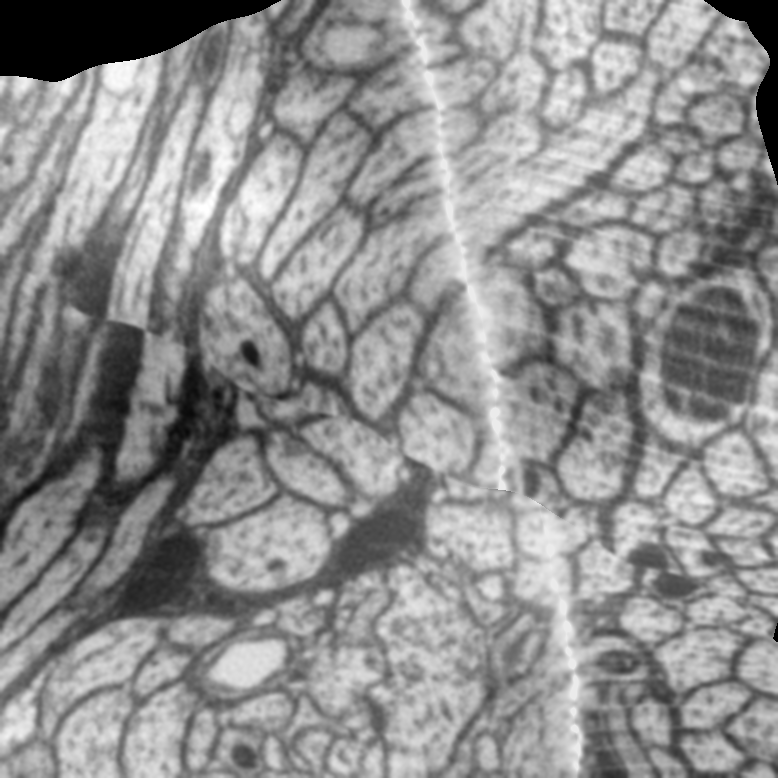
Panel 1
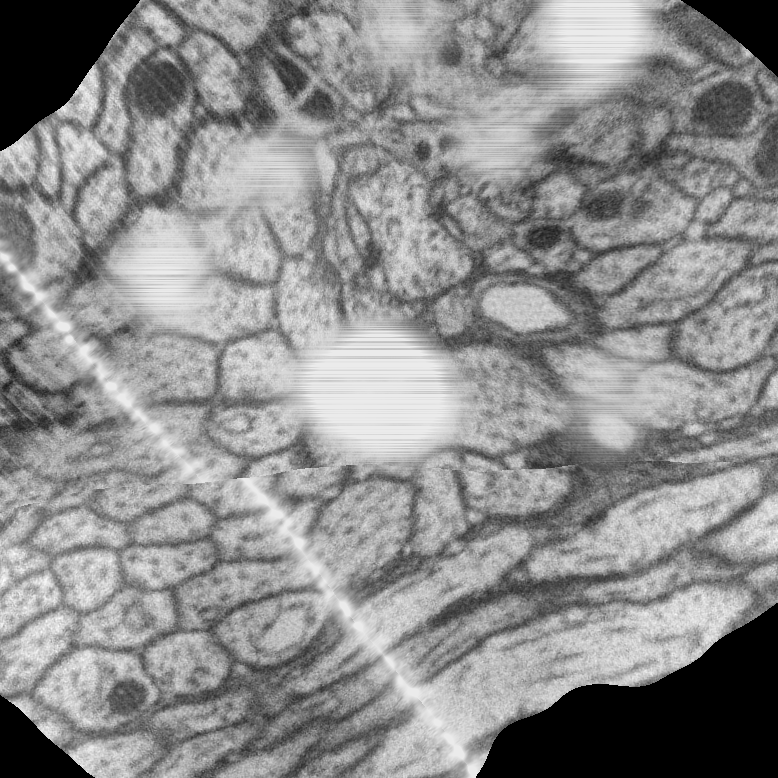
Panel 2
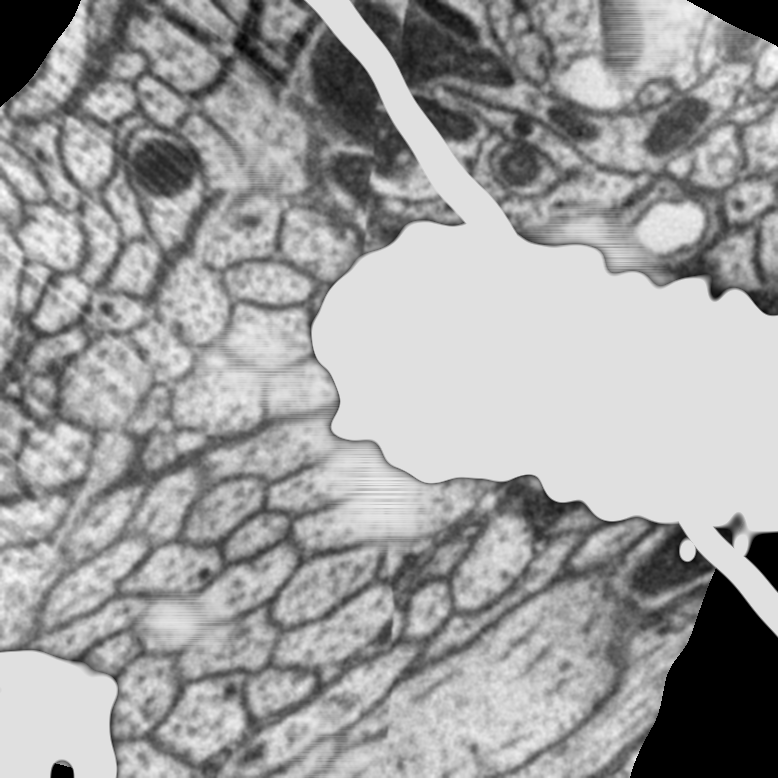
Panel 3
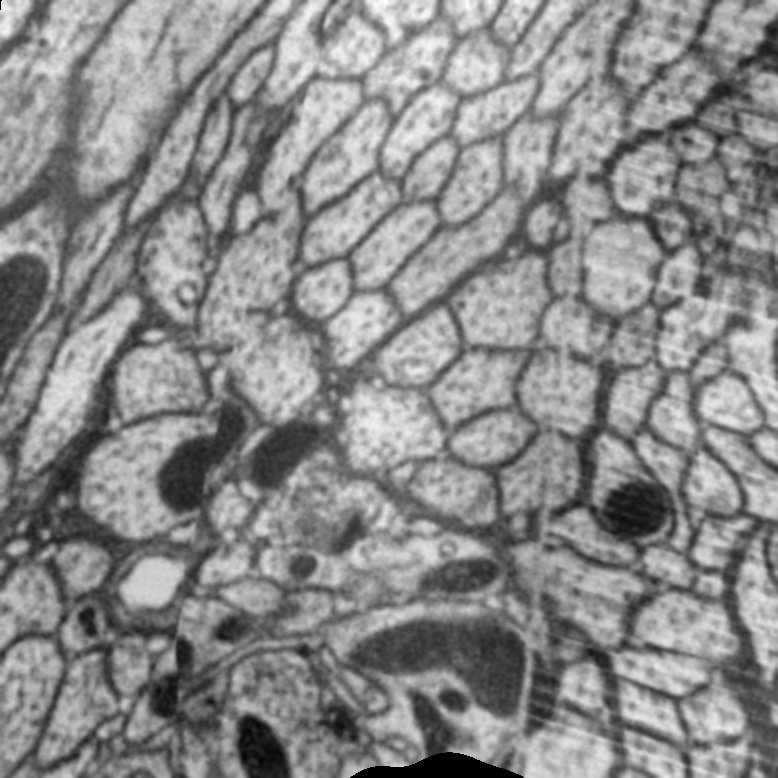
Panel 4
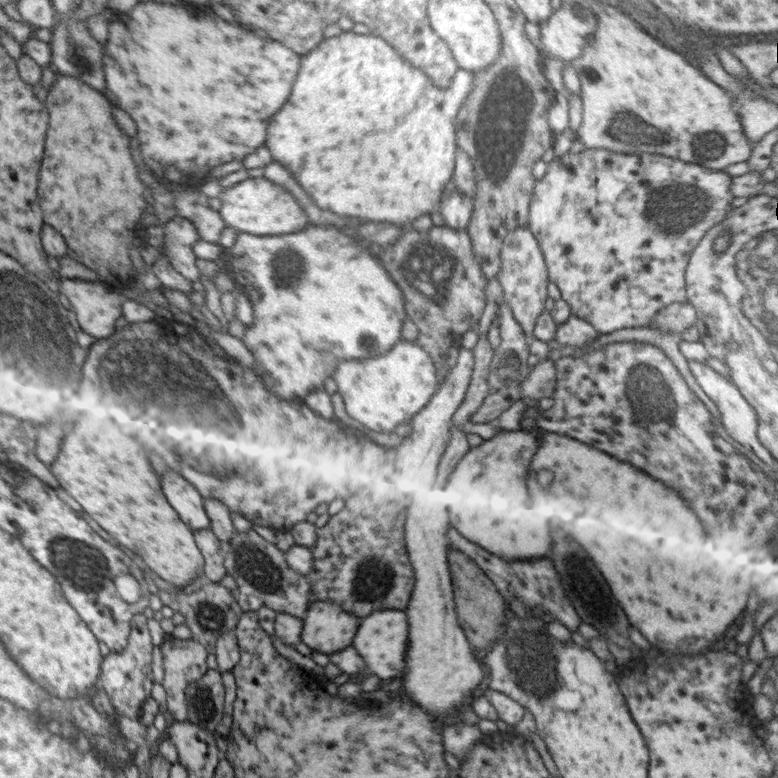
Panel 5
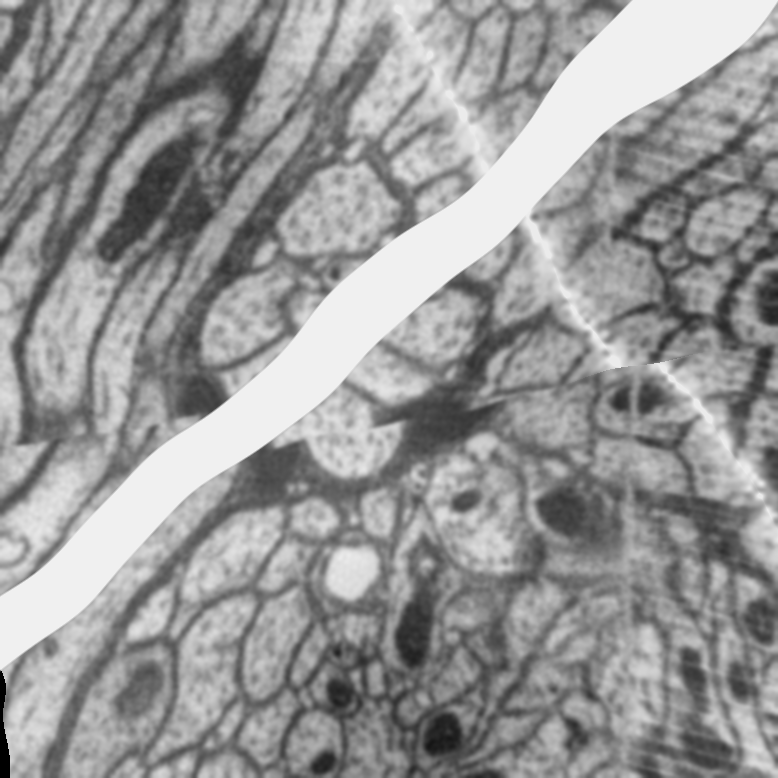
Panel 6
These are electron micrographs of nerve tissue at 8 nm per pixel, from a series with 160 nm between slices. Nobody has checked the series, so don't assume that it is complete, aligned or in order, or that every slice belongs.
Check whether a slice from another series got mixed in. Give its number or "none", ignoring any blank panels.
5

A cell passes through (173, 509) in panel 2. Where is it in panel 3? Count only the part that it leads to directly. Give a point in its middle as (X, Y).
(262, 531)

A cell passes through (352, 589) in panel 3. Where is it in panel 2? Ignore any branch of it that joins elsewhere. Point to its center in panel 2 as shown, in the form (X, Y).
(202, 600)

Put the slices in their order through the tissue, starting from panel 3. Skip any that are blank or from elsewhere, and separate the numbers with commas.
3, 4, 2, 1, 6

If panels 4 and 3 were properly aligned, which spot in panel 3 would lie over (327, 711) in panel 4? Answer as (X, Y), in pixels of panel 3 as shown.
(536, 20)

